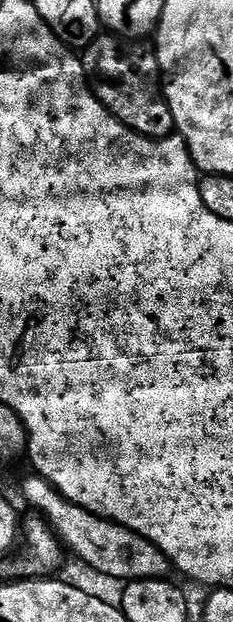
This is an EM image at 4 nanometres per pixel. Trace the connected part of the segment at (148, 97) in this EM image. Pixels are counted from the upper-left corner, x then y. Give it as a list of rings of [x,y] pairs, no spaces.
[[[100,35],[84,50],[83,64],[89,88],[111,116],[144,137],[174,136],[175,126],[165,101],[161,68],[157,54],[150,46],[148,49],[145,43],[134,43],[116,35]]]

